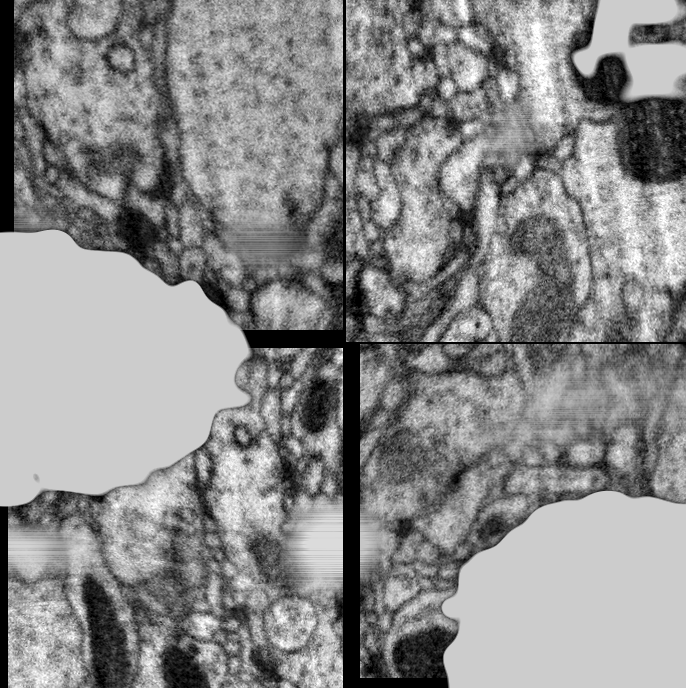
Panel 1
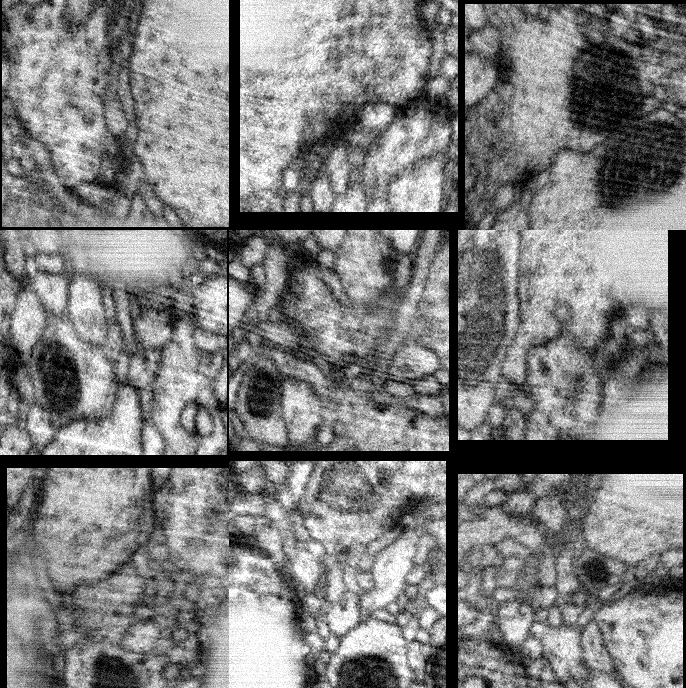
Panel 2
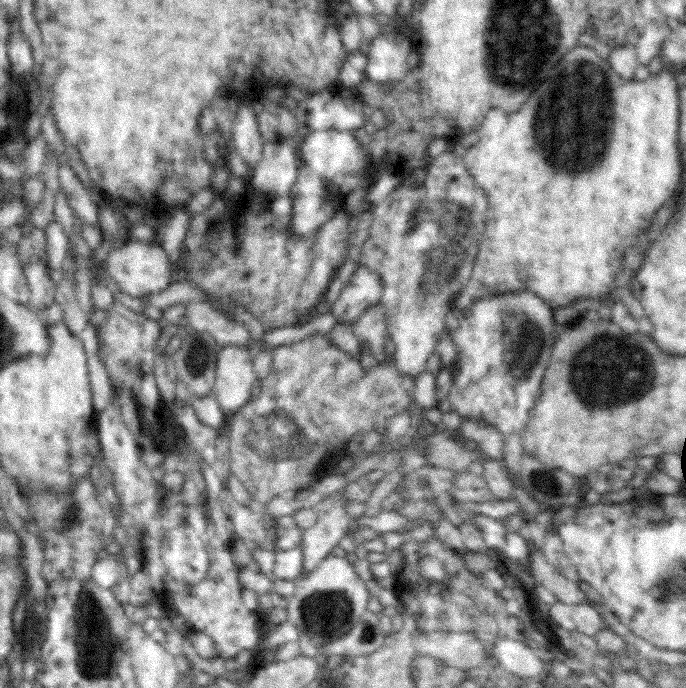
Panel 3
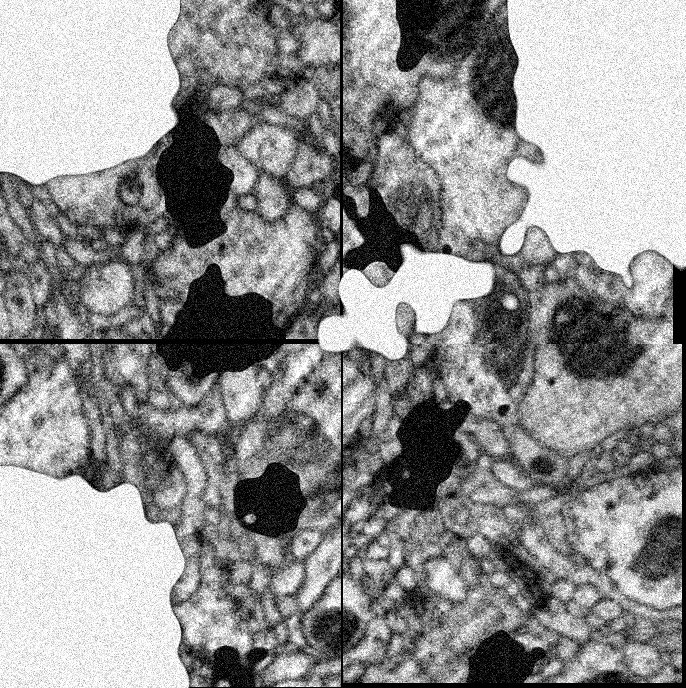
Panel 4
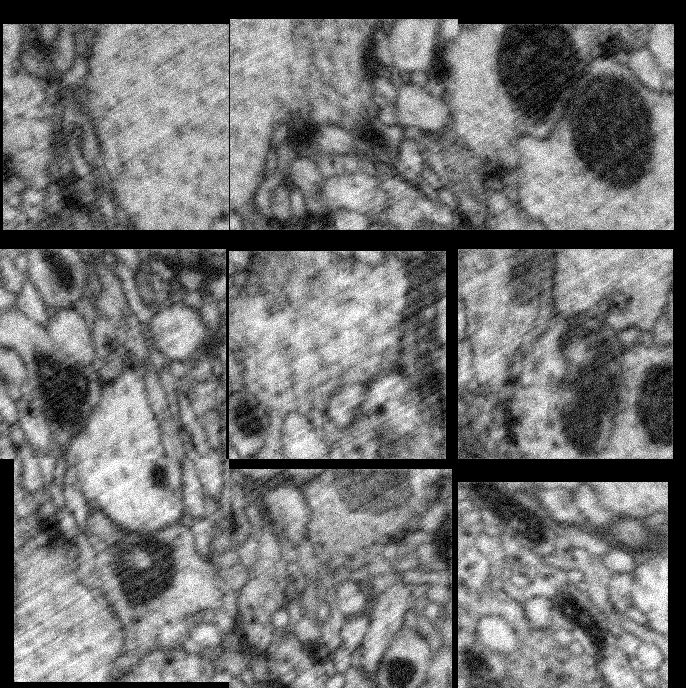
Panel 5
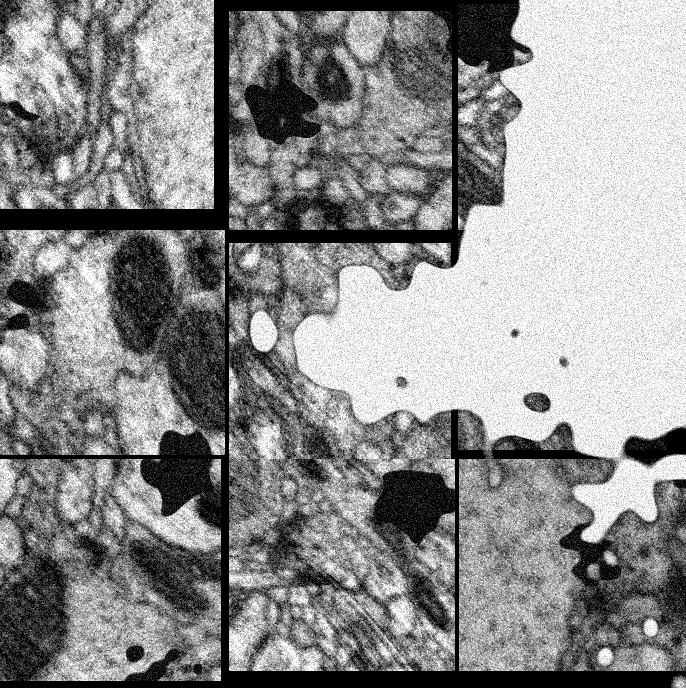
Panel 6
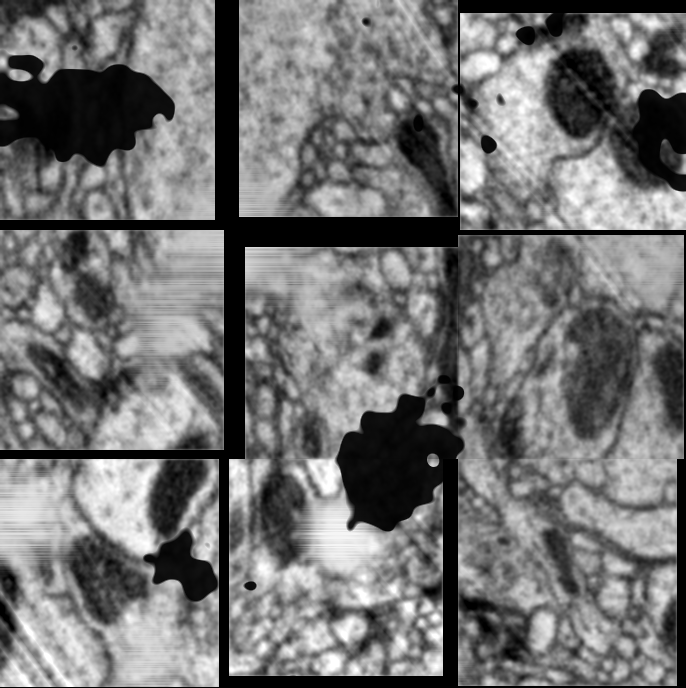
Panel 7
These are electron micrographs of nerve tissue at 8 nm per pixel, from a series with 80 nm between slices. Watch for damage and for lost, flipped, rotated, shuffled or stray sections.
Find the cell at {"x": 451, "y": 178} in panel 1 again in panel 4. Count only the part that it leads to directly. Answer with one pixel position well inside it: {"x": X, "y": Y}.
{"x": 269, "y": 147}

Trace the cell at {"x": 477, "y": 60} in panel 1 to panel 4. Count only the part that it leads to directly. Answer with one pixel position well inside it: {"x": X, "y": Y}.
{"x": 320, "y": 44}

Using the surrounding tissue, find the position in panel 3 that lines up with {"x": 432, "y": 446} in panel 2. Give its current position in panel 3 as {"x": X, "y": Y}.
{"x": 360, "y": 393}

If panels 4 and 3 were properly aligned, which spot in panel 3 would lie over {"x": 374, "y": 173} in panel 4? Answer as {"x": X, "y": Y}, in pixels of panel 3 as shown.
{"x": 427, "y": 188}

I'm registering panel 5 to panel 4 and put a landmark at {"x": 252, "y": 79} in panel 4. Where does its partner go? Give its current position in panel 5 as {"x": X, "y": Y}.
{"x": 356, "y": 125}

